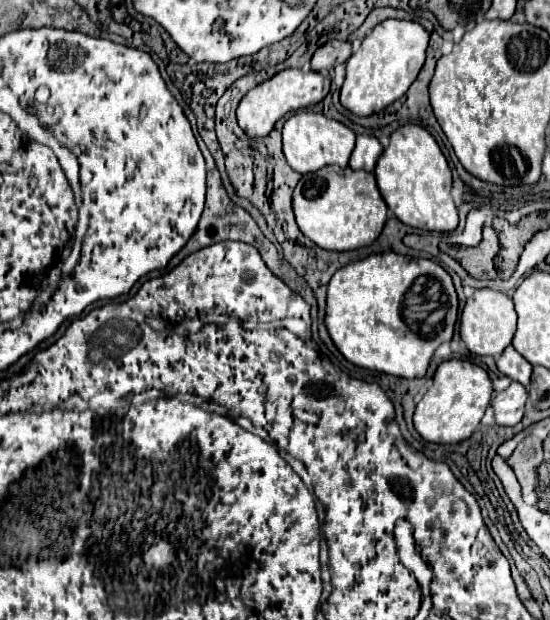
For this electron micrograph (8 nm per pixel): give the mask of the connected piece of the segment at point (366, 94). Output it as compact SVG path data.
M385 20L361 42L361 48L347 60L347 74L341 88L341 104L357 116L371 116L399 100L415 82L427 50L429 34L411 20Z

